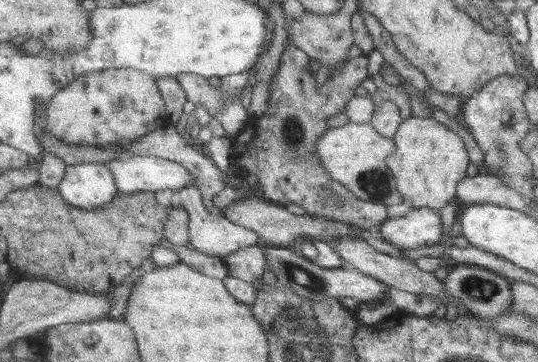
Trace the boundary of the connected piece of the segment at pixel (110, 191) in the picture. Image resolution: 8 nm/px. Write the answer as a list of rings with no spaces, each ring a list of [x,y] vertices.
[[[106,163],[67,165],[58,188],[68,203],[84,209],[105,206],[120,192],[117,179]]]

